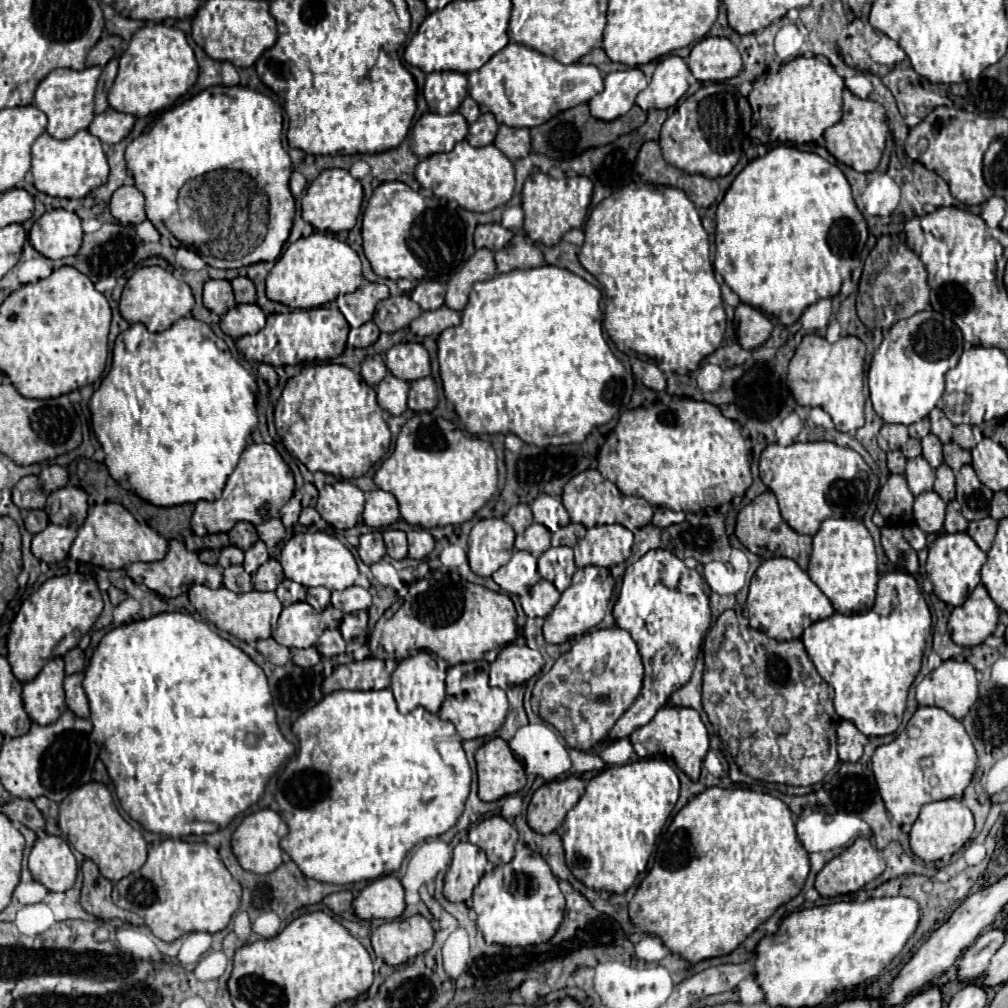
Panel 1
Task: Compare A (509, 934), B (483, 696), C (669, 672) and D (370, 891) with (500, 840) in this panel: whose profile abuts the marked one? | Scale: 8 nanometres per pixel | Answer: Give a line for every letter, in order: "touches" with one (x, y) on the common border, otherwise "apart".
A: touches (510, 860)
B: apart
C: apart
D: apart

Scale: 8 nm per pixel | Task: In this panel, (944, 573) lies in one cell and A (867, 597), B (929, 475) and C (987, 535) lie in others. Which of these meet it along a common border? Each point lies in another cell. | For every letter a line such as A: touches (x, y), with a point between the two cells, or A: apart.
A: apart
B: apart
C: touches (975, 542)

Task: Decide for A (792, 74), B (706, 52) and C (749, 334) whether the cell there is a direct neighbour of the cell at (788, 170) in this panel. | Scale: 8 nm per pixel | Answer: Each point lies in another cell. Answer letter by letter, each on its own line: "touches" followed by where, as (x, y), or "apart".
A: touches (783, 143)
B: apart
C: touches (758, 310)

